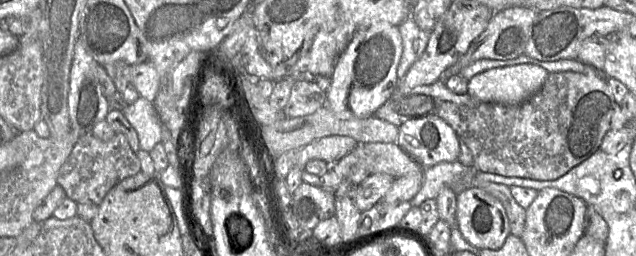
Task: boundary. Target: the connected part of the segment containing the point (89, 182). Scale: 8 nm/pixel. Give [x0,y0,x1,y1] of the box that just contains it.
[57,133,141,205]

